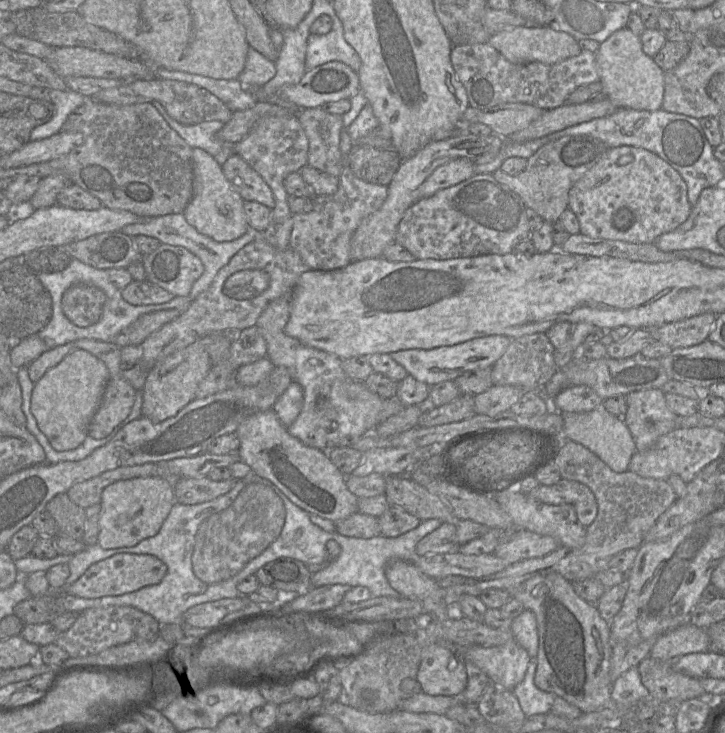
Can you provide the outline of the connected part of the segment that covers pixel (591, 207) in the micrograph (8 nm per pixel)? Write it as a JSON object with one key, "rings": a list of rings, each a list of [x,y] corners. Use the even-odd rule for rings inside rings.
{"rings":[[[627,145],[609,148],[572,186],[568,197],[568,208],[577,216],[581,234],[630,243],[653,243],[662,234],[684,223],[692,207],[688,200],[686,182],[669,163],[644,148]]]}

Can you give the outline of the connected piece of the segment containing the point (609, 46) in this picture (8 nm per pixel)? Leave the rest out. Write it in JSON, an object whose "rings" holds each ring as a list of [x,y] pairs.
{"rings":[[[624,27],[600,43],[596,62],[605,96],[617,109],[655,111],[662,108],[665,72],[644,53],[641,38]]]}

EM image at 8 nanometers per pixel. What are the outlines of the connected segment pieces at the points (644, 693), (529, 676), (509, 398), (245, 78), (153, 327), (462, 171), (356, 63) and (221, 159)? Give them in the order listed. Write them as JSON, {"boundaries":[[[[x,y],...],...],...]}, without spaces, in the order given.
{"boundaries":[[[[634,666],[620,675],[612,684],[611,699],[619,708],[632,707],[638,701],[650,699],[650,694],[642,684],[638,666]]],[[[530,659],[524,679],[512,690],[526,717],[548,713],[556,696],[536,687],[536,660]]],[[[492,386],[482,394],[474,396],[476,414],[496,416],[508,411],[526,391],[515,386]]],[[[249,46],[245,66],[237,80],[243,89],[263,87],[276,74],[276,65]]],[[[170,309],[141,315],[134,323],[124,328],[113,343],[120,348],[141,345],[149,335],[179,317],[182,312]]],[[[457,158],[438,166],[416,192],[416,200],[469,179],[475,175],[474,164],[467,158]]],[[[331,17],[331,30],[325,35],[310,34],[307,39],[305,57],[306,71],[328,62],[341,62],[357,74],[361,67],[361,59],[357,52],[346,42],[341,20]]],[[[158,101],[151,104],[165,119],[167,124],[176,131],[191,148],[201,148],[213,156],[222,166],[234,154],[233,143],[223,143],[218,137],[218,131],[225,125],[220,121],[207,121],[196,125],[183,125],[174,120]]]]}

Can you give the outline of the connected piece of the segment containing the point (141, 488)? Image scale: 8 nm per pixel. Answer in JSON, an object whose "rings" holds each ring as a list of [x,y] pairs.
{"rings":[[[138,477],[110,484],[100,501],[98,544],[103,549],[137,545],[159,532],[174,504],[174,487],[164,478]]]}

